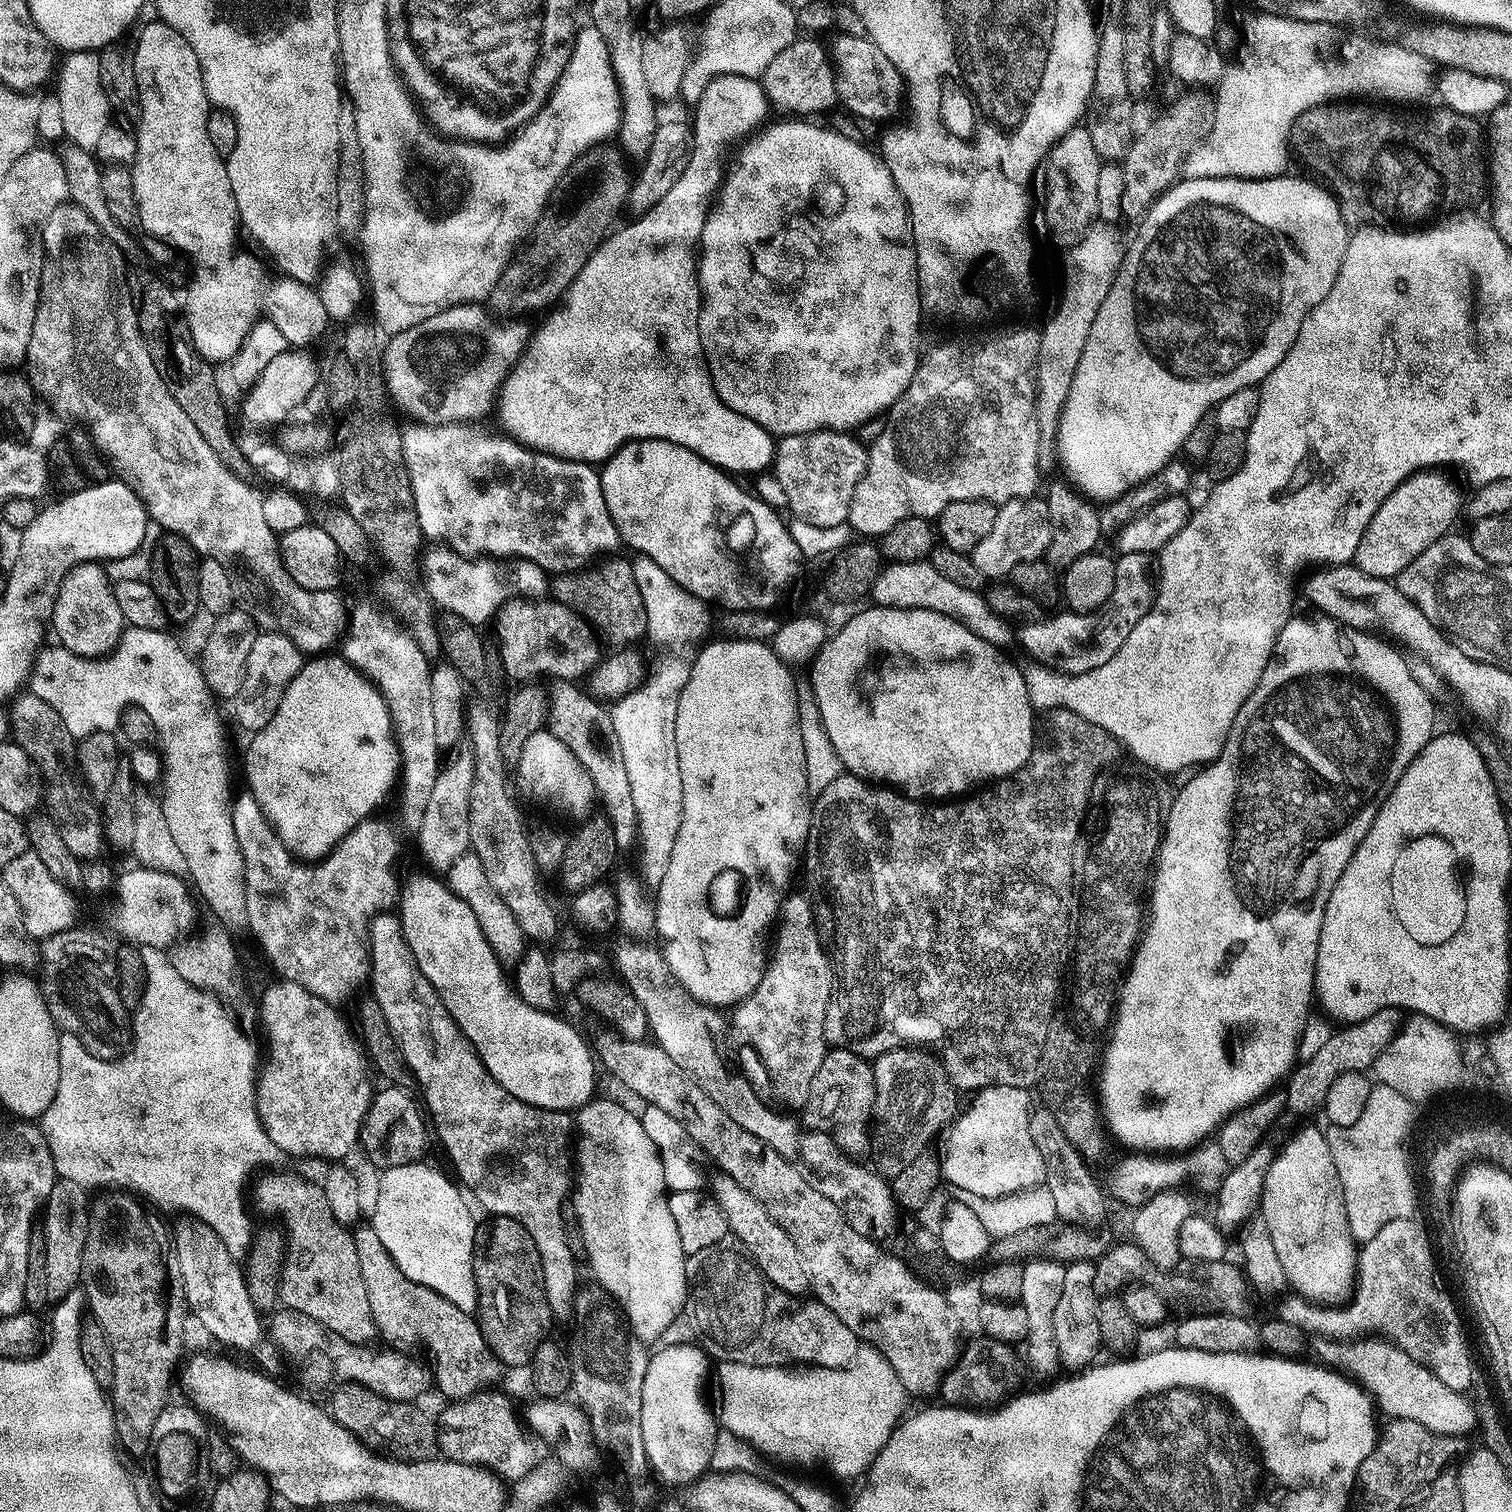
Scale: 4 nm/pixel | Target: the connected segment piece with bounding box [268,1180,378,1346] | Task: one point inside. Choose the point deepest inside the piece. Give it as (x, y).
(321, 1280)

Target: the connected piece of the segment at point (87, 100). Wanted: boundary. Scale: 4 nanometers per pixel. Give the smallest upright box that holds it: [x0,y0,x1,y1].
[56,50,112,152]

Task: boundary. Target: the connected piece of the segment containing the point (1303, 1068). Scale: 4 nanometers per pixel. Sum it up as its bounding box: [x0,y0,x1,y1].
[1283,1008,1402,1114]

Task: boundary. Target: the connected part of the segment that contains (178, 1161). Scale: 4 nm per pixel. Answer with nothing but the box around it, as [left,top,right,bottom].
[42,969,282,1254]

